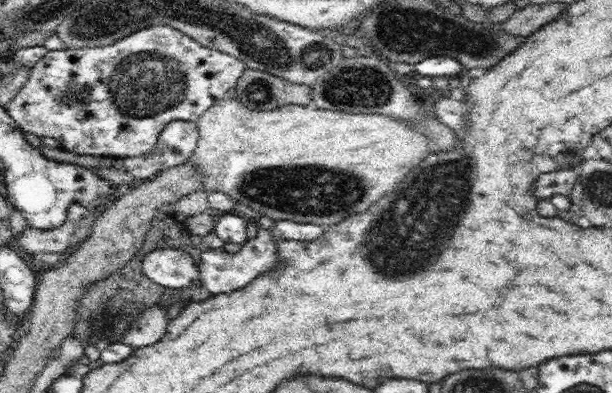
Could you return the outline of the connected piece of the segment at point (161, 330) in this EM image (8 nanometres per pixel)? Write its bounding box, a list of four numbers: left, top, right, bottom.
[121,306,167,348]

